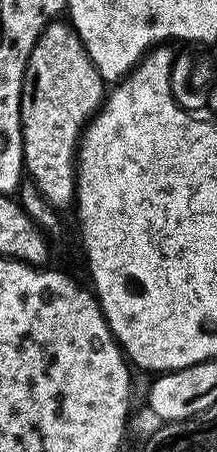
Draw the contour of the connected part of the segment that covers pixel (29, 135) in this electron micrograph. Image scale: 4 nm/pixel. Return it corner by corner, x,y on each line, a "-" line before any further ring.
66,21
46,24
32,53
22,82
22,161
25,174
59,209
73,208
78,142
107,94
107,84
88,57
80,37

